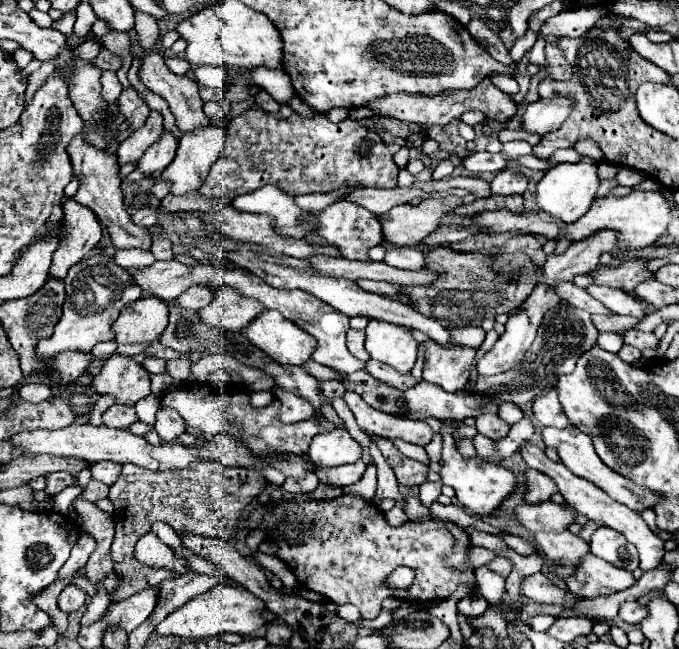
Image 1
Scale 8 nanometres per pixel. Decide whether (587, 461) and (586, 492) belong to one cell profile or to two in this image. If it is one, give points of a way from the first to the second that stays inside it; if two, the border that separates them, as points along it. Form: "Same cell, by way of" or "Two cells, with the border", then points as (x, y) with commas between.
Two cells, with the border (560, 461), (574, 475), (591, 481), (596, 487), (600, 487), (604, 493), (612, 497), (614, 501), (627, 505), (632, 511), (639, 512)

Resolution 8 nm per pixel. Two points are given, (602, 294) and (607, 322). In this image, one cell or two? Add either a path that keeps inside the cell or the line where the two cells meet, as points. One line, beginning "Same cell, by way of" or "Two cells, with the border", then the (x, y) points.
Two cells, with the border (609, 314), (639, 318), (645, 316)

